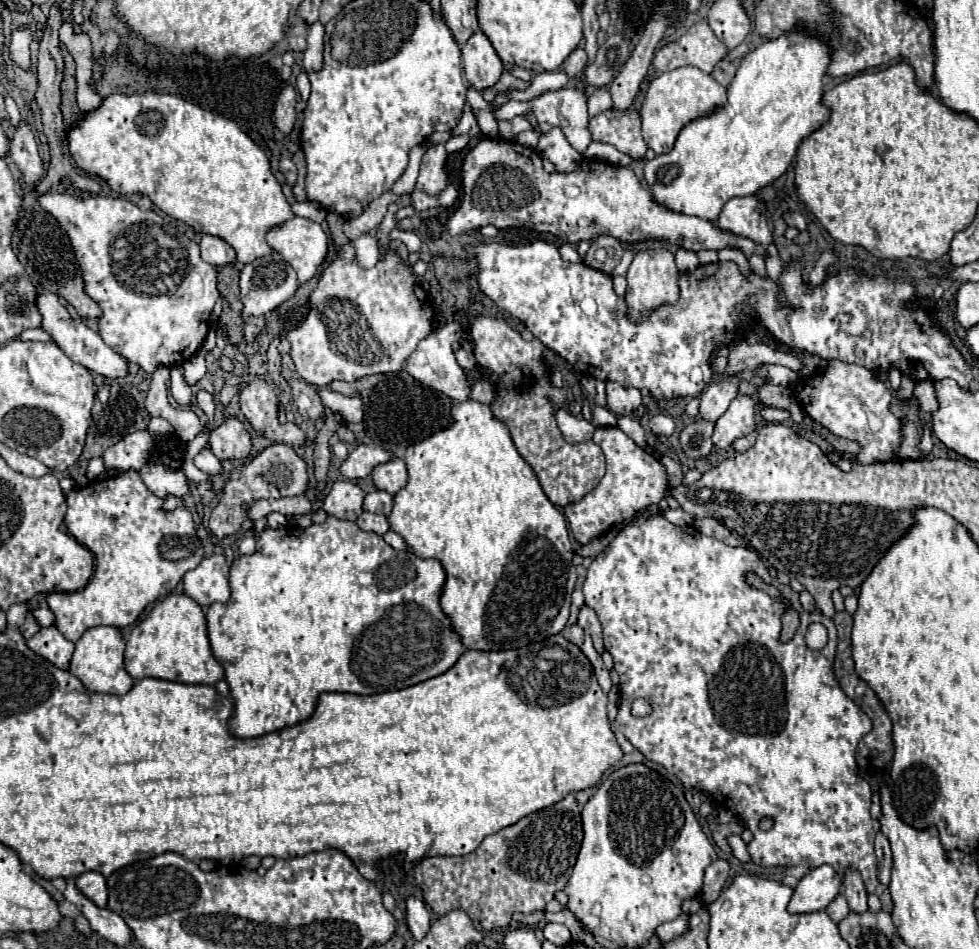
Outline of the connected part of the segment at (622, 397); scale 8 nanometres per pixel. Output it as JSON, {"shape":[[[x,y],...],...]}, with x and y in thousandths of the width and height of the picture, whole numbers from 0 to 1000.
{"shape":[[[619,401],[619,414],[621,414],[621,431],[627,437],[644,437],[656,427],[656,416],[648,408],[635,408],[631,404]]]}

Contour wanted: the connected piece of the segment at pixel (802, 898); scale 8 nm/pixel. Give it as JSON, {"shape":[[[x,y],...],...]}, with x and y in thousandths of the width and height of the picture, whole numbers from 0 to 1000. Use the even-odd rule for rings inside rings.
{"shape":[[[838,911],[821,922],[811,937],[805,960],[807,962],[829,962],[844,958],[860,935],[860,922],[848,911]]]}

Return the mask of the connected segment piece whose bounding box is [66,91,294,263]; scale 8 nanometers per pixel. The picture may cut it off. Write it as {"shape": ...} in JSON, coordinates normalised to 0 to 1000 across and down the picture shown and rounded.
{"shape":[[[155,96],[110,100],[100,115],[86,119],[84,125],[69,136],[67,151],[76,172],[84,180],[106,189],[121,205],[149,205],[163,222],[188,233],[198,239],[198,243],[229,252],[239,260],[245,277],[255,277],[268,269],[274,269],[278,262],[272,252],[264,252],[264,248],[272,248],[276,239],[300,229],[288,205],[286,193],[276,189],[274,165],[243,134],[243,130],[196,111],[180,100]]]}

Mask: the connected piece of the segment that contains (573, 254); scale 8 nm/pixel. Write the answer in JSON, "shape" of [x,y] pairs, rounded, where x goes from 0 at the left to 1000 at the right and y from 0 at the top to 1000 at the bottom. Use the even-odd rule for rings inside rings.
{"shape":[[[576,256],[576,258],[572,260],[572,269],[574,269],[576,275],[582,275],[582,277],[592,277],[592,275],[594,275],[592,267],[588,264],[588,260],[586,260],[584,256]]]}

